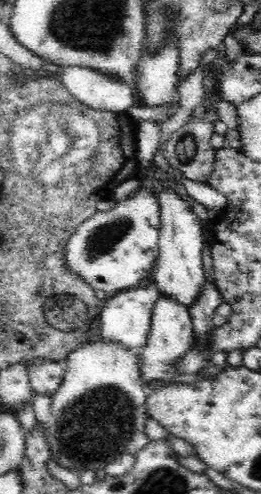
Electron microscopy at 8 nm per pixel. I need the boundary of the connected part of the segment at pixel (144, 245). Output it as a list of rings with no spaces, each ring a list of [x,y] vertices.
[[[156,189],[137,190],[110,211],[97,212],[79,225],[64,245],[64,265],[91,289],[101,289],[113,297],[148,277],[159,255],[161,207]]]

